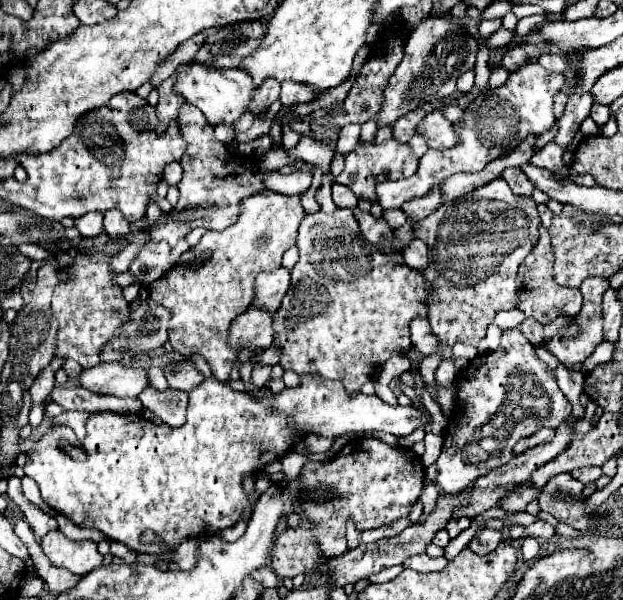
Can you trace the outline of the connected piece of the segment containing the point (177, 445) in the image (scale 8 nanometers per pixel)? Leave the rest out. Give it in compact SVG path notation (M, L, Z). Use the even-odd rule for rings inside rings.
M301 375L297 387L285 387L269 399L269 405L261 403L249 393L233 391L229 385L217 379L205 379L199 387L189 393L187 423L181 427L153 425L137 413L113 413L95 411L87 419L87 435L79 441L71 427L51 427L37 443L29 447L25 475L31 477L39 489L43 501L57 513L65 515L81 527L93 527L101 531L107 539L125 543L137 553L163 555L167 547L175 547L185 537L215 535L213 531L233 527L245 509L253 509L259 495L251 495L243 489L245 477L255 477L259 471L281 459L293 445L309 435L337 439L343 435L359 435L371 431L389 431L397 437L405 437L425 423L431 415L421 413L417 407L391 407L383 403L377 395L363 395L361 391L349 393L343 383L323 379L321 375ZM67 441L81 447L87 455L85 461L75 461L71 455L59 449L59 443ZM151 529L165 543L141 545L143 531Z

